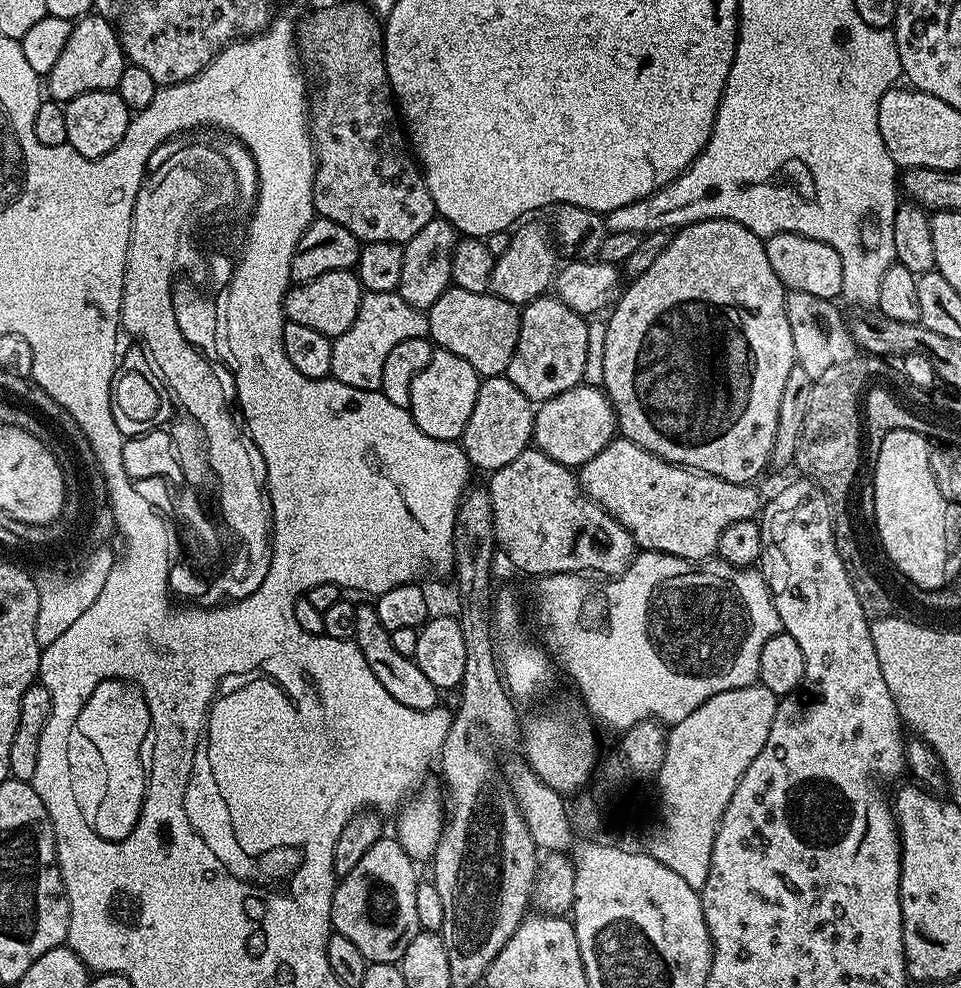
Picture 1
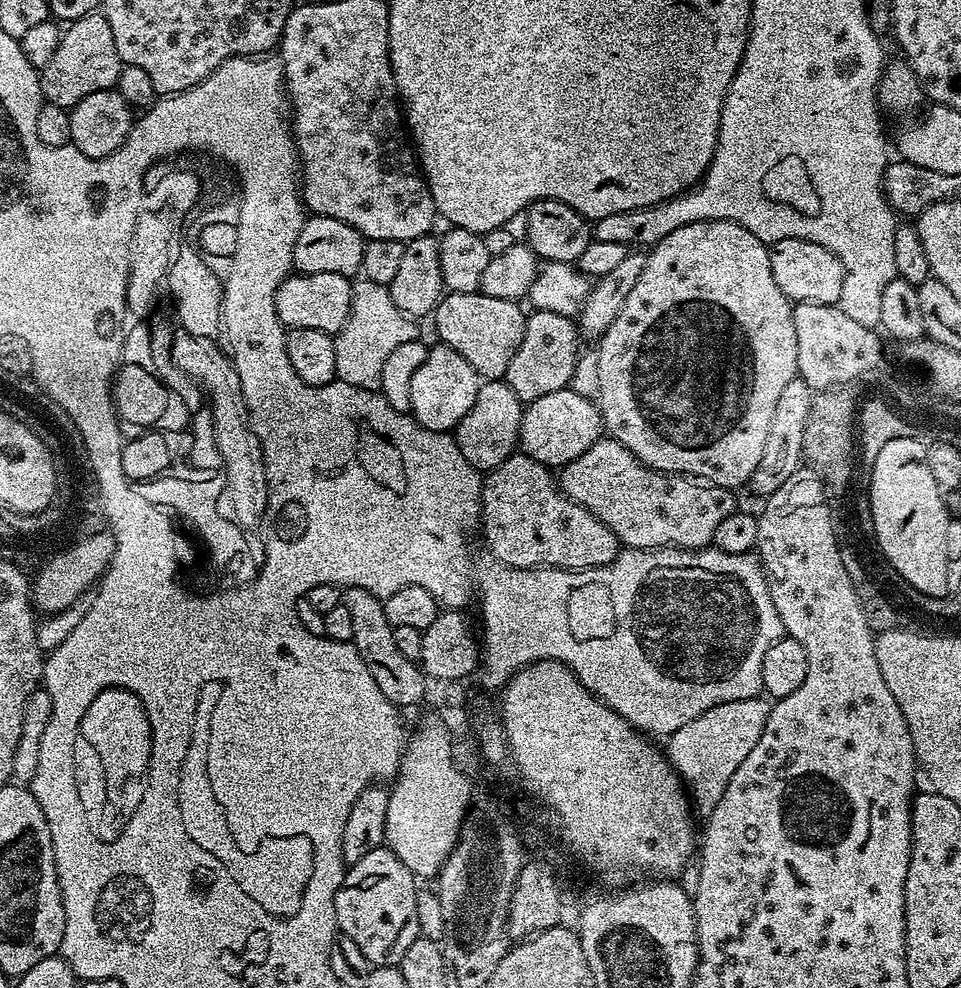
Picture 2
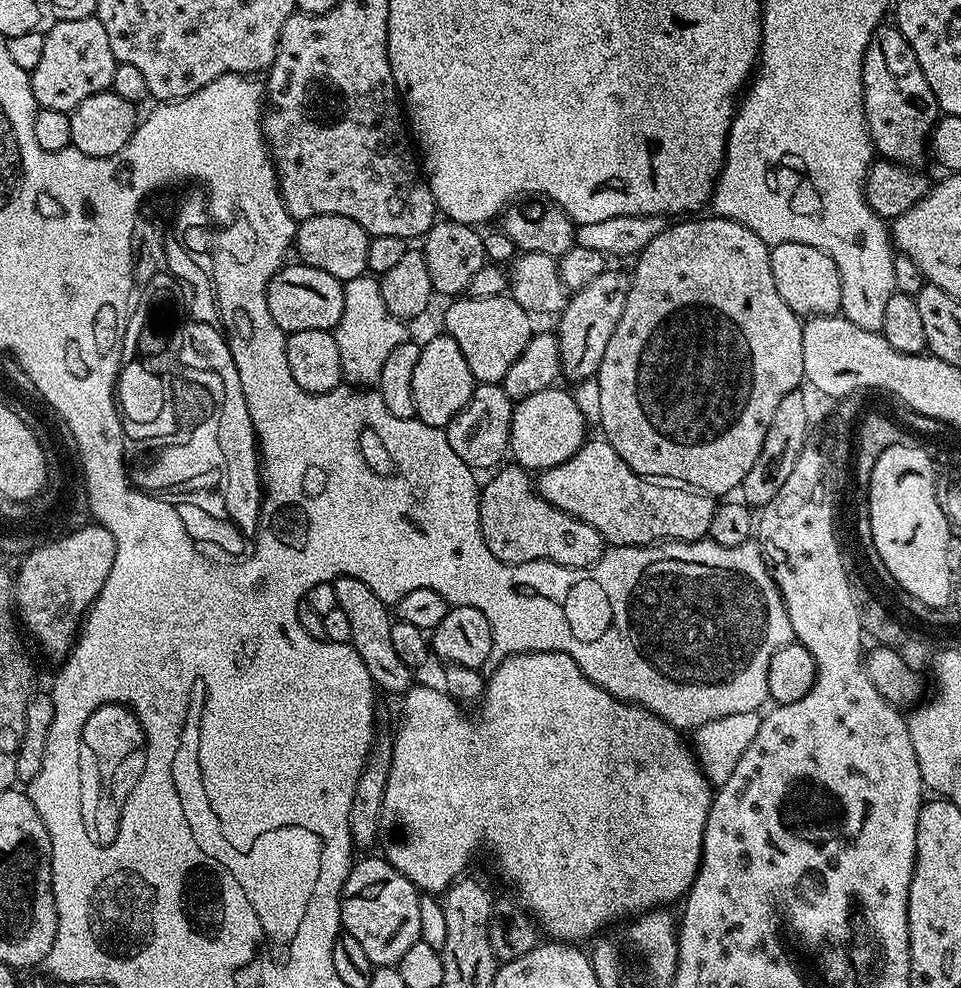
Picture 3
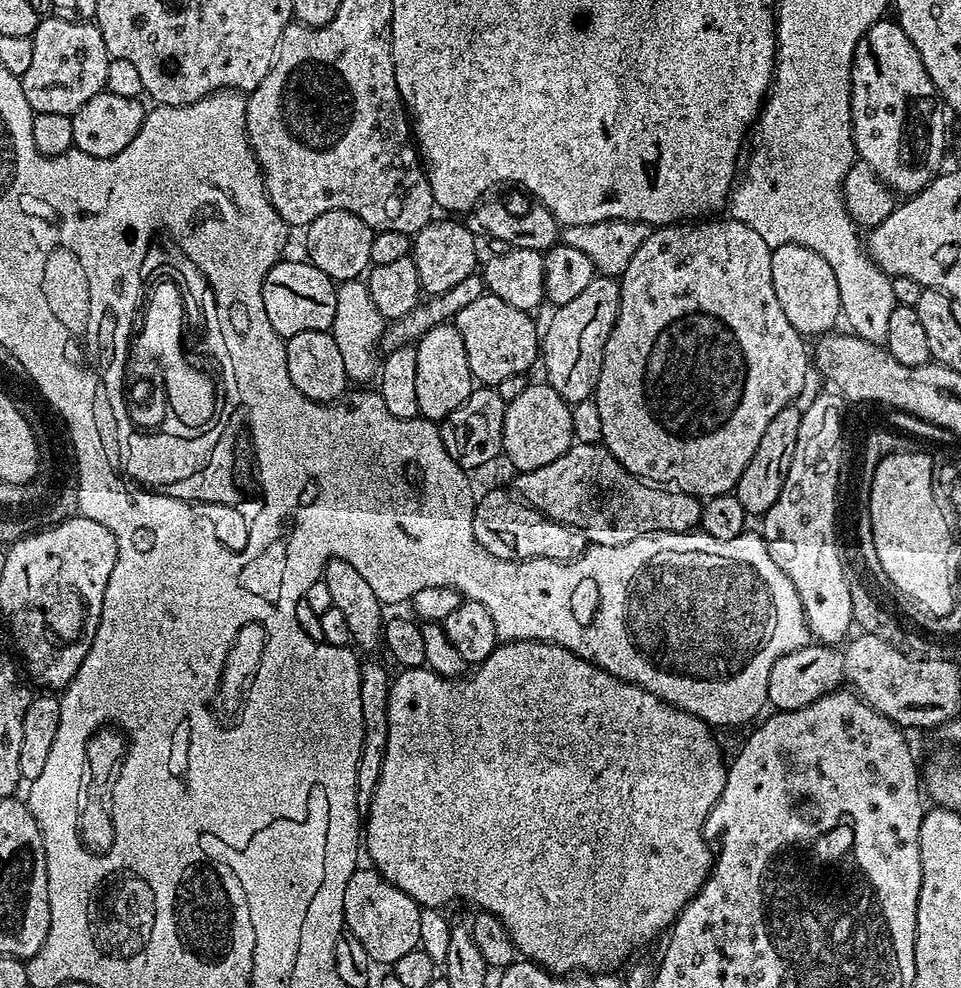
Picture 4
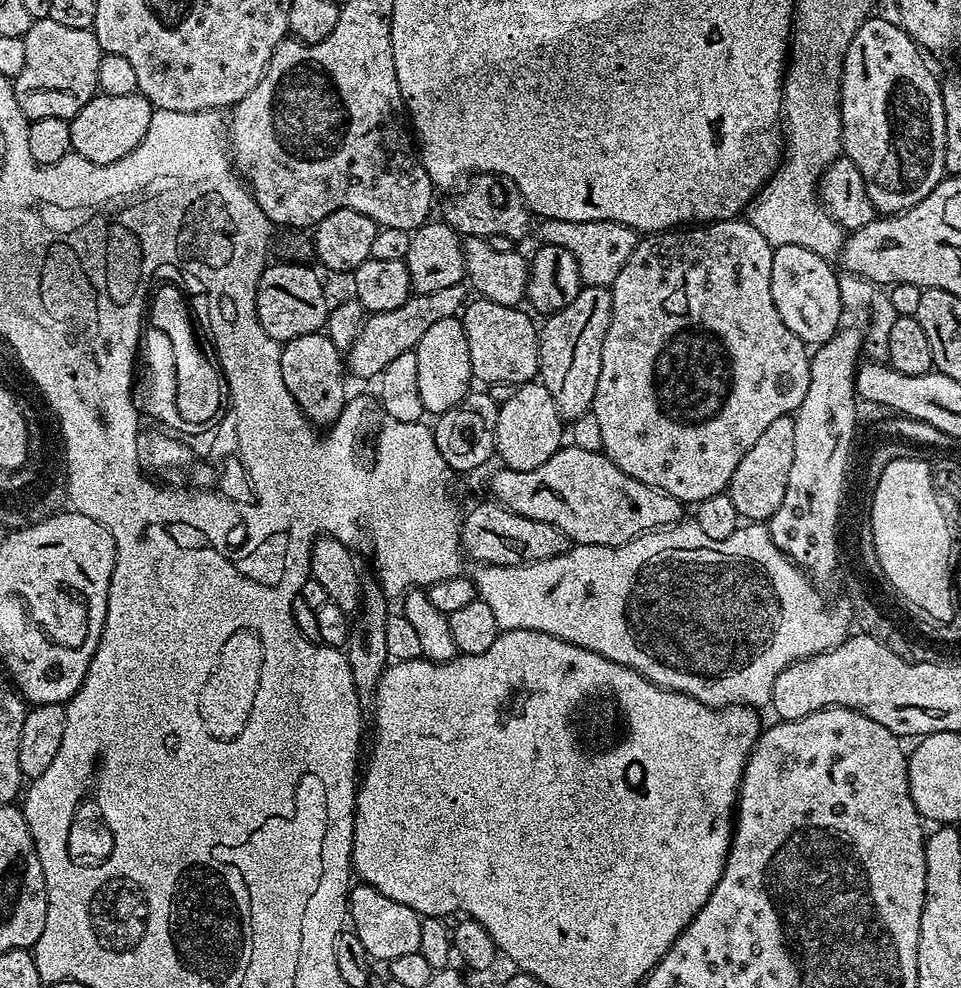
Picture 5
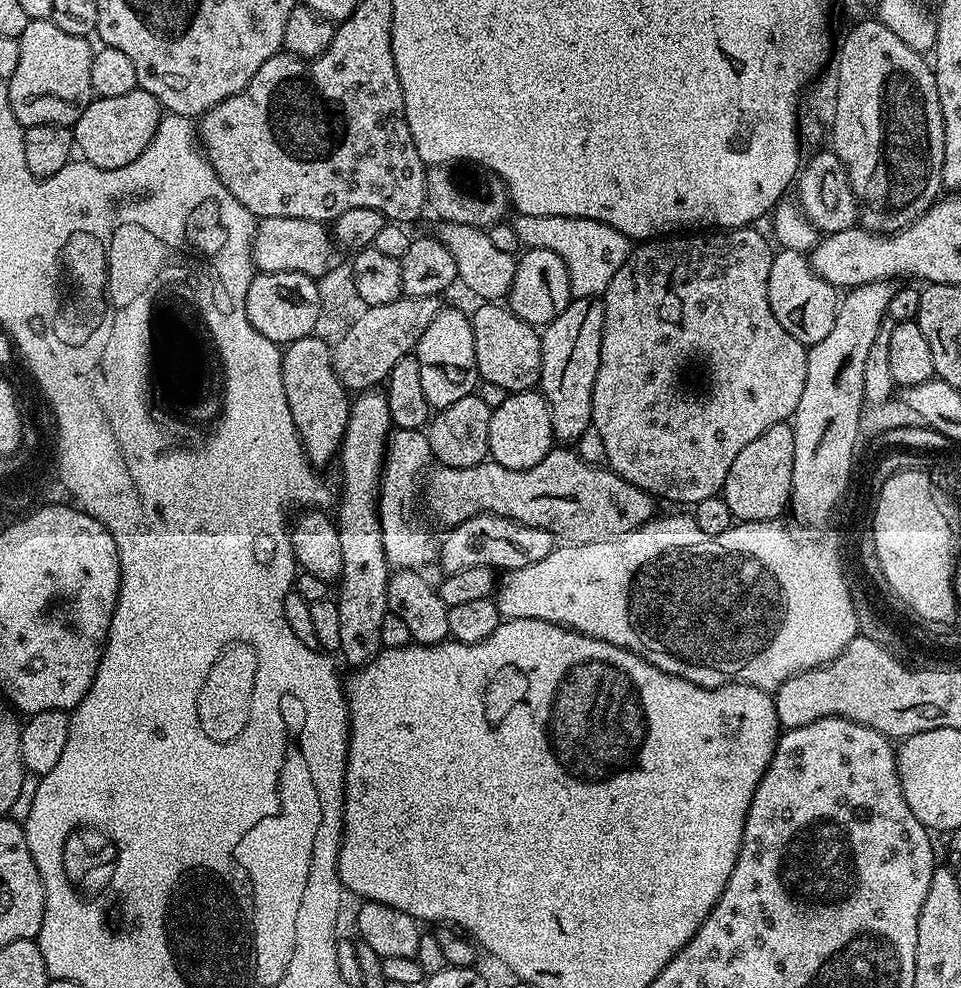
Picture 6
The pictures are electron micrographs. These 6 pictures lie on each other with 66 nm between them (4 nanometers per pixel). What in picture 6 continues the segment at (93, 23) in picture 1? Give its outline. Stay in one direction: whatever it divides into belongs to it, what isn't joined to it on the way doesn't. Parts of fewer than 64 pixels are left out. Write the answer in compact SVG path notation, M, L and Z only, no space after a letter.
M50 18L29 20L18 39L18 66L6 82L14 118L18 118L24 129L47 124L72 128L82 118L82 110L94 99L90 78L94 48L85 37L58 30Z

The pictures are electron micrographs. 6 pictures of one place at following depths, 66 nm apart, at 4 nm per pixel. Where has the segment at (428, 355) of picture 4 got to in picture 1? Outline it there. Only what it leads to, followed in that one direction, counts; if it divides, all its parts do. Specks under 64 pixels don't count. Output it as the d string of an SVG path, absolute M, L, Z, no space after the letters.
M436 348L430 362L426 362L426 370L422 370L410 386L407 409L418 430L422 430L422 434L430 434L430 438L459 441L466 430L466 422L470 422L470 410L474 410L474 398L478 398L481 379L480 373L466 362L466 358L458 358L458 354Z

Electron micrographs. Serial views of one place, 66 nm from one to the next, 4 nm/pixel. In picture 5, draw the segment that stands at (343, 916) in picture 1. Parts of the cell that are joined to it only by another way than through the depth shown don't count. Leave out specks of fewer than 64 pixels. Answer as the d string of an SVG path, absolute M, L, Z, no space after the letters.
M357 883L349 891L347 915L350 917L351 931L358 934L358 939L361 940L362 946L366 946L373 961L387 962L402 954L420 951L420 913L410 910L410 906L402 906L402 902L394 902L394 898L386 898L386 894L374 890L368 884Z

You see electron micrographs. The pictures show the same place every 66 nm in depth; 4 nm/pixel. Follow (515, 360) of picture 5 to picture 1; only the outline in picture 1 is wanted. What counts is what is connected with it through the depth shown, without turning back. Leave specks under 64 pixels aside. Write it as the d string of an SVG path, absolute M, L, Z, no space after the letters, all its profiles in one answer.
M450 286L440 295L438 302L434 302L434 306L430 306L426 311L428 336L436 348L444 348L450 354L458 354L458 358L466 358L466 362L470 362L470 366L474 366L474 370L479 372L481 377L502 376L507 373L514 346L518 346L521 309L517 305L488 292L471 292Z

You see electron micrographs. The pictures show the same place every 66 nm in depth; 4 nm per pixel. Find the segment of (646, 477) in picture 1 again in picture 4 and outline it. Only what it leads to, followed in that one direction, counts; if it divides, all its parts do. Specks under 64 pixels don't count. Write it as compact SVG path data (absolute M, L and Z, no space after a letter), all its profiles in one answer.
M573 442L566 450L566 454L562 454L562 458L554 458L550 466L538 466L538 470L521 472L515 478L517 479L515 491L522 497L524 503L529 504L531 508L537 508L554 522L582 530L592 544L622 546L626 542L634 542L634 538L658 532L690 532L700 523L702 504L697 497L649 484L647 480L640 480L627 472L603 443Z

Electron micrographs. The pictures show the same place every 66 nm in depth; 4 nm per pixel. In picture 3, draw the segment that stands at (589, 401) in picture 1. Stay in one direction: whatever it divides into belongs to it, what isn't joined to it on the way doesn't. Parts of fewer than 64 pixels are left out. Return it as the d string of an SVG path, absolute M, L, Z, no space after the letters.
M560 386L538 390L538 394L515 401L508 439L510 456L525 470L553 468L580 449L586 439L584 431L582 410L578 410L578 402L571 391L563 392Z

